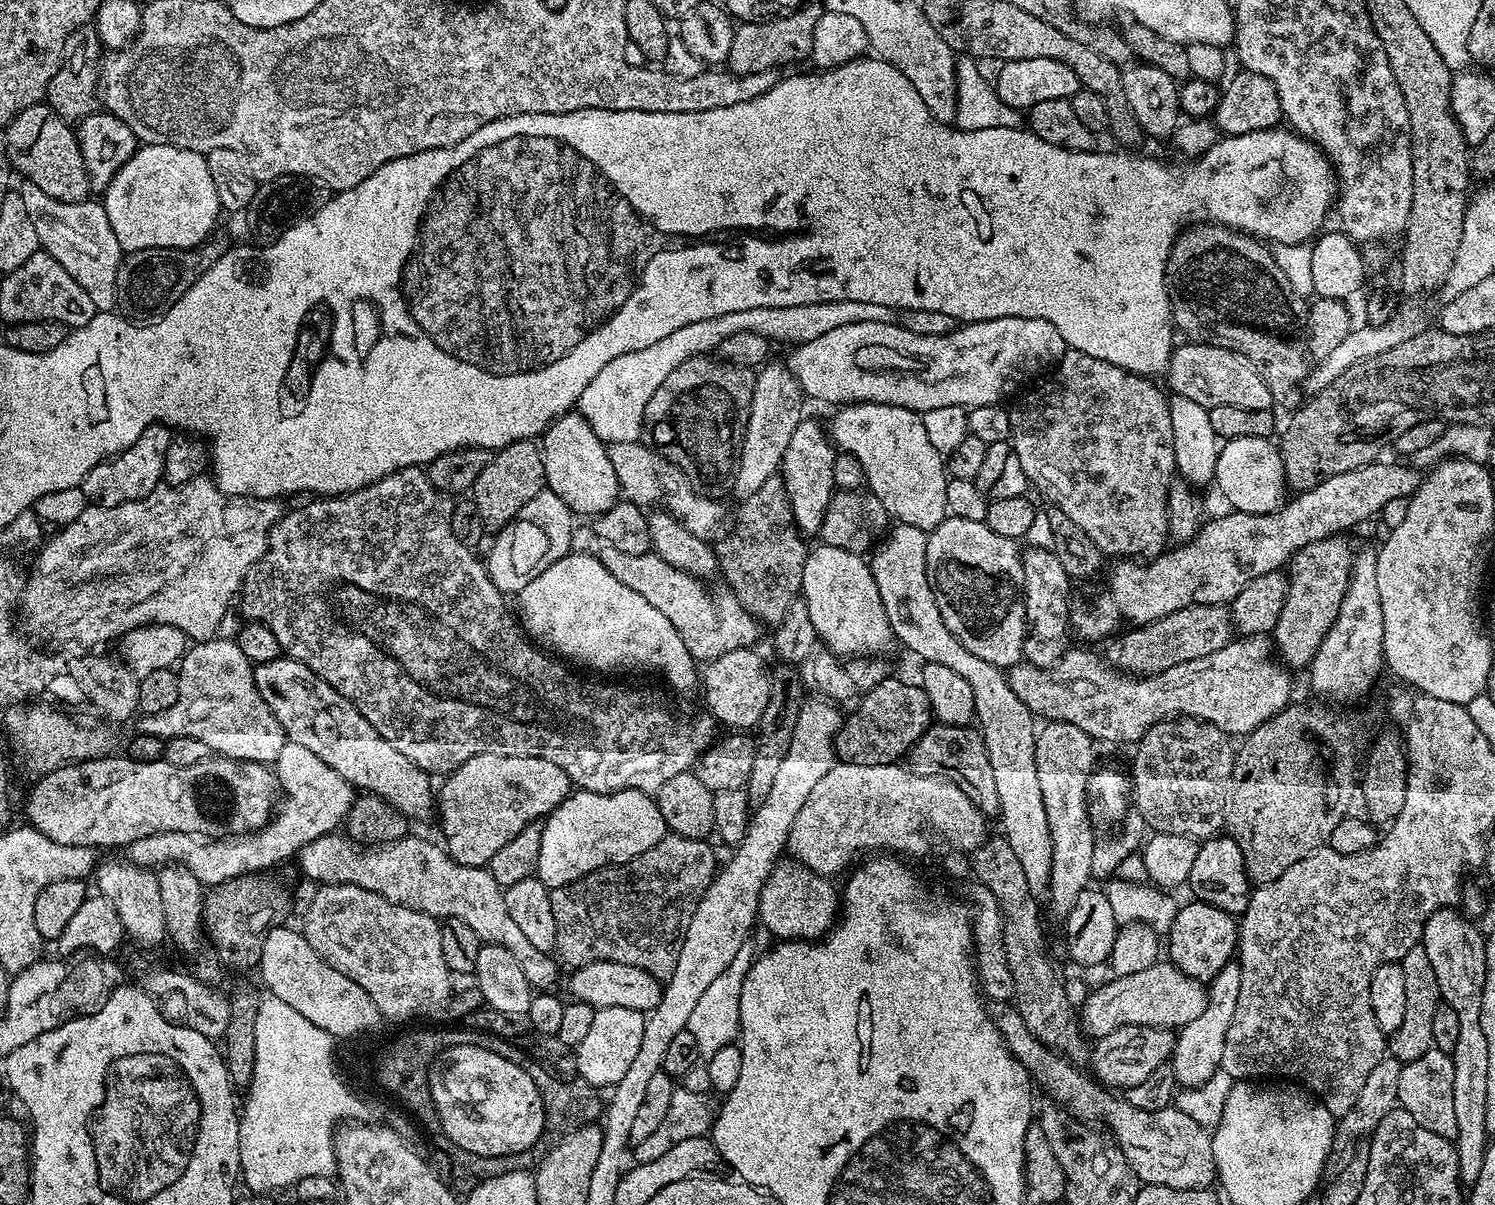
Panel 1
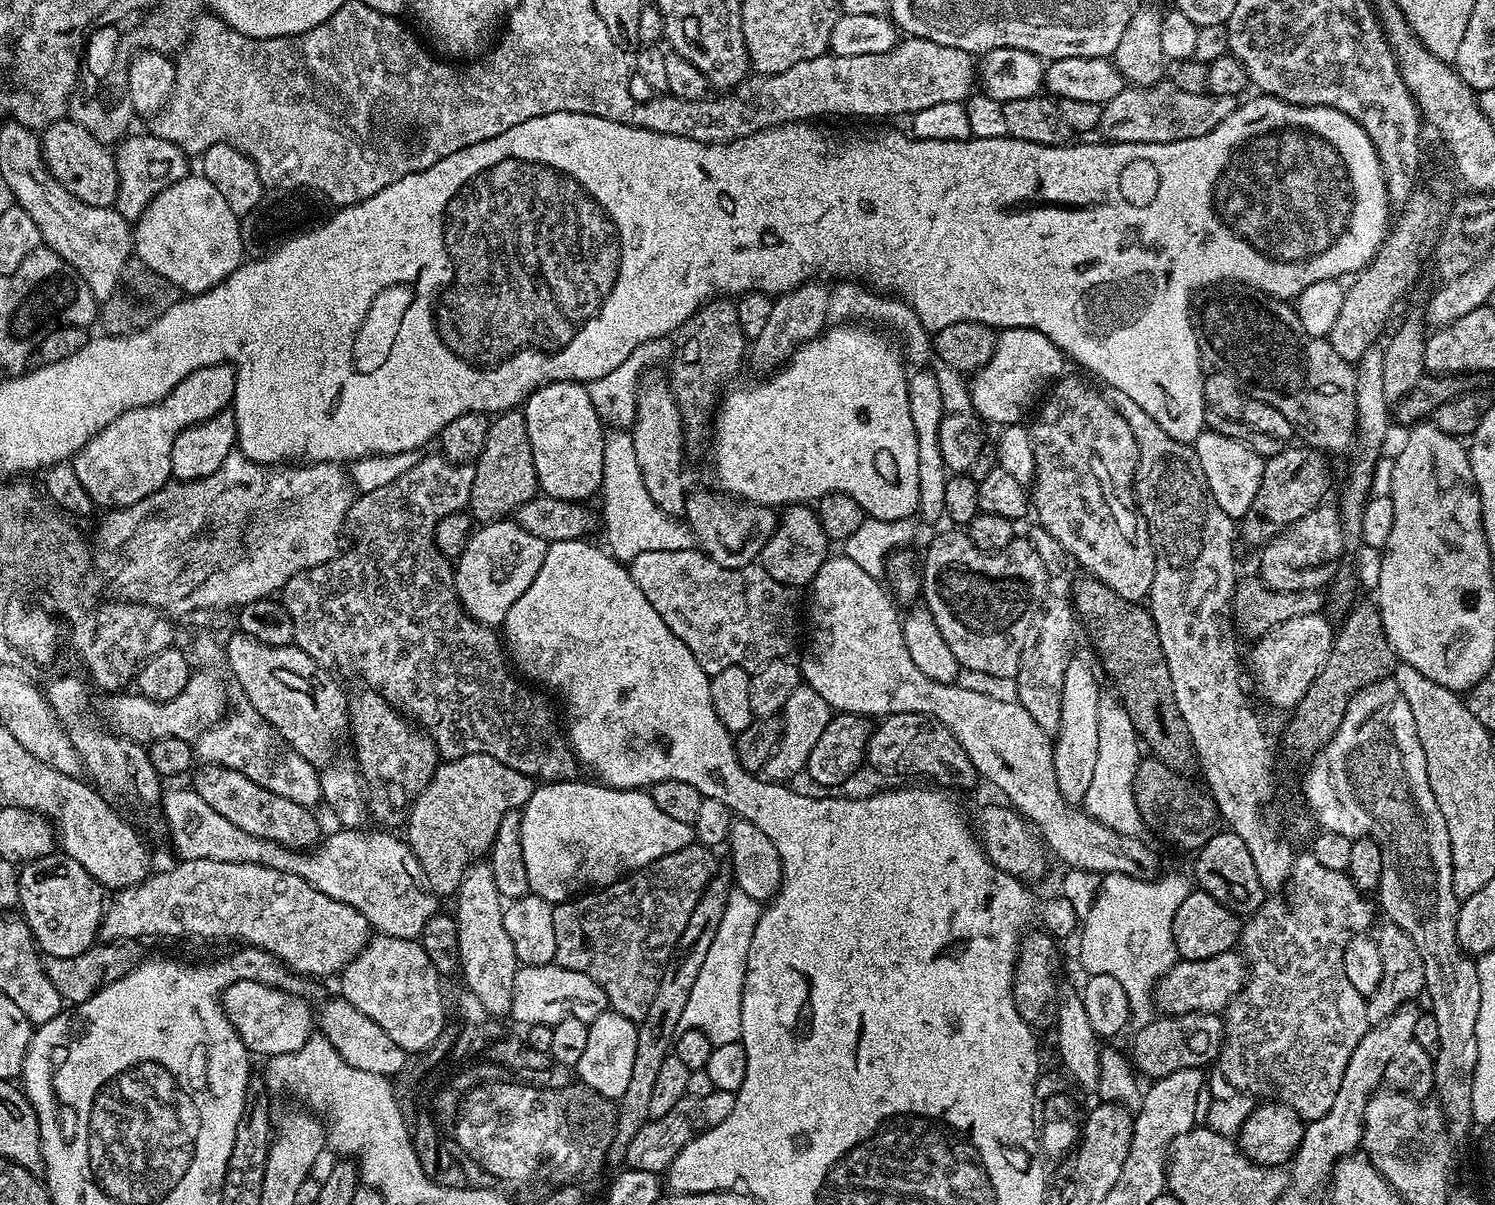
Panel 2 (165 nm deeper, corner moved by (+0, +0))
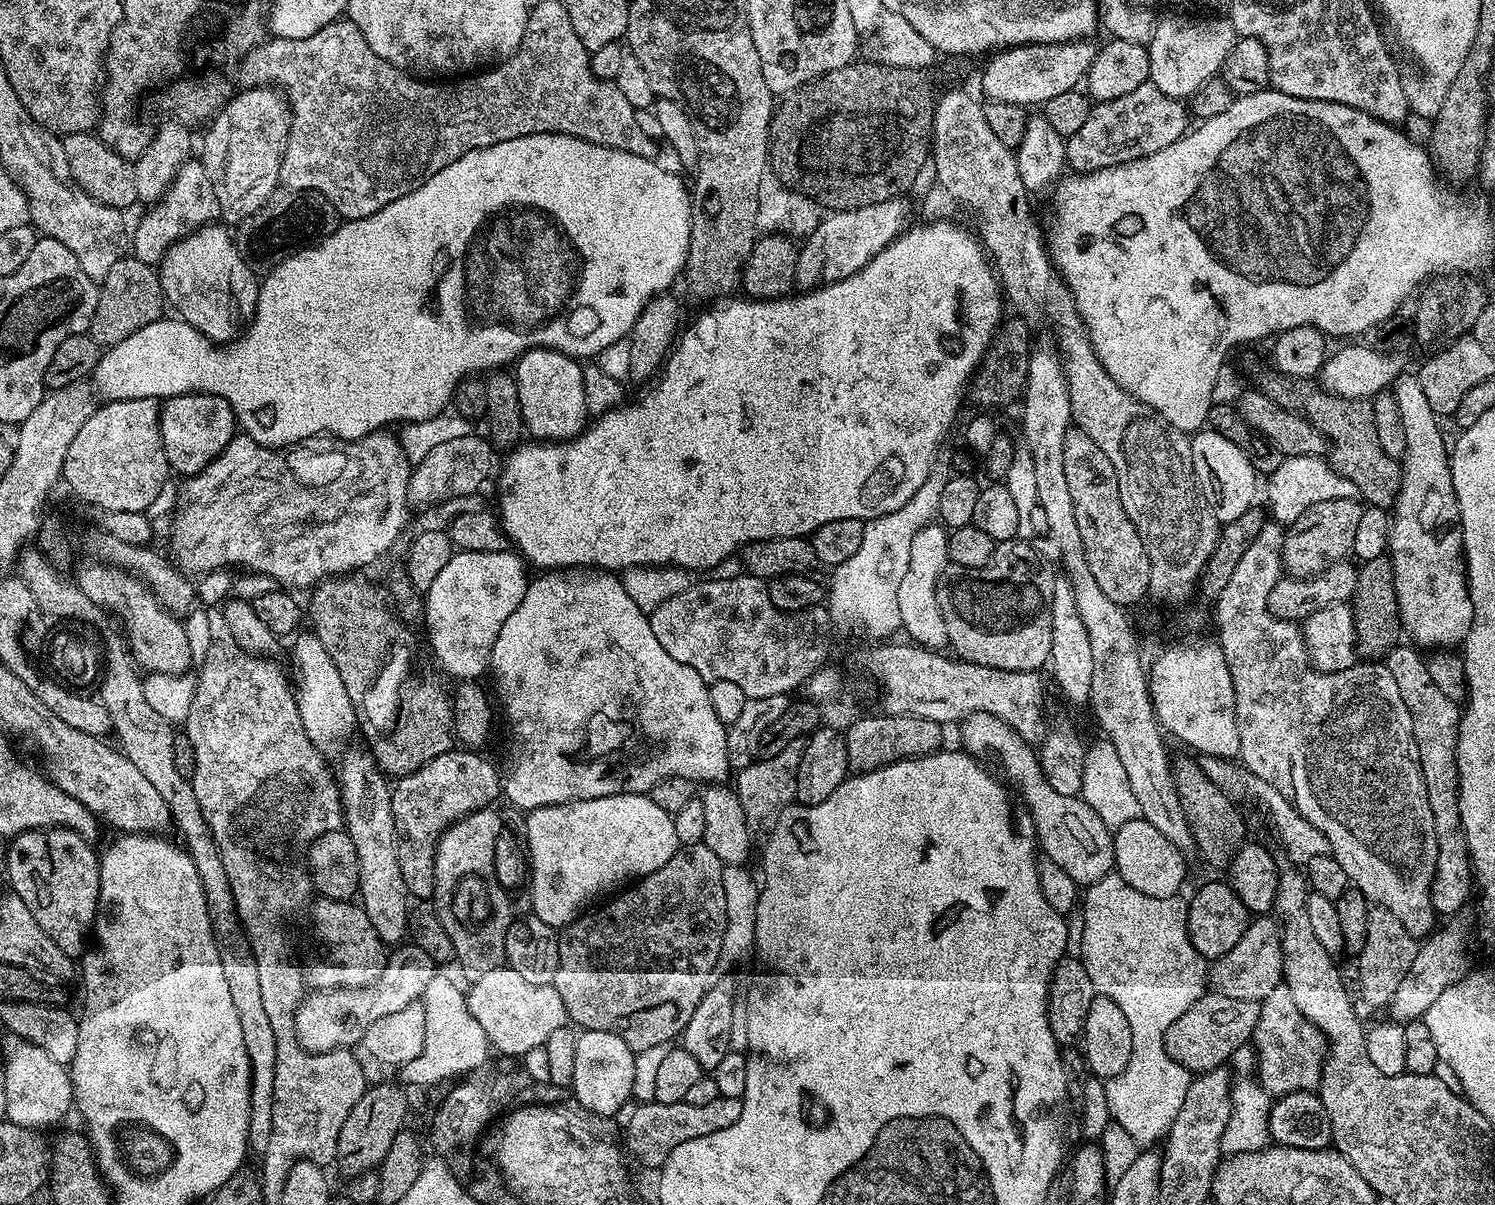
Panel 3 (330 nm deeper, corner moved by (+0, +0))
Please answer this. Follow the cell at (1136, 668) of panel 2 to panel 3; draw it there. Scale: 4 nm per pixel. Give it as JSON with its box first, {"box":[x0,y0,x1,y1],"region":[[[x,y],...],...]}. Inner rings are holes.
{"box":[1172,763,1248,869],"region":[[[1177,763],[1172,770],[1174,786],[1178,790],[1178,798],[1182,802],[1182,810],[1186,814],[1186,822],[1192,831],[1192,842],[1195,851],[1204,855],[1204,860],[1212,868],[1227,869],[1232,863],[1234,854],[1246,842],[1244,836],[1248,828],[1244,825],[1244,816],[1239,812],[1237,801],[1210,782],[1210,778],[1195,763]]]}

